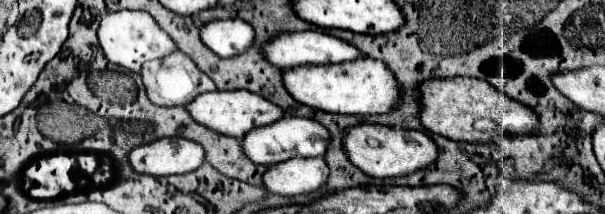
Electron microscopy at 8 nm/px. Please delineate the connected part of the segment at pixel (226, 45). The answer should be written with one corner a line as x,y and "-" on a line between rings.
240,18
212,20
200,26
202,42
222,58
232,58
248,50
254,42
254,30
248,22

